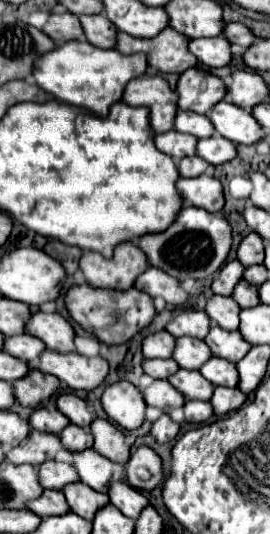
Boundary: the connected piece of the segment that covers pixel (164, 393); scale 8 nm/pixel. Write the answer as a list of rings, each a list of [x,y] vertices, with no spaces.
[[[155,380],[151,386],[143,390],[143,398],[147,406],[155,406],[161,412],[171,412],[173,408],[183,406],[185,400],[167,380]]]

